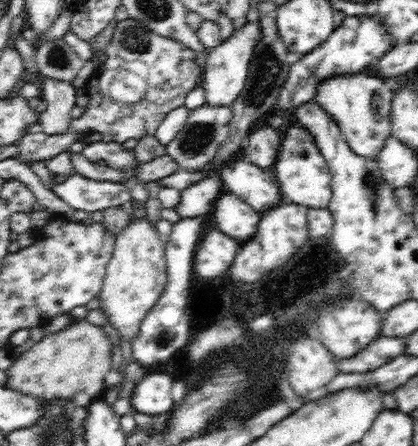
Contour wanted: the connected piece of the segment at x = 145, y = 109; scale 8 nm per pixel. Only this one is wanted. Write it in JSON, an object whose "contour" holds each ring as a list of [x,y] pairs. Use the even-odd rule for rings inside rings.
{"contour":[[[127,18],[112,23],[113,35],[105,49],[105,61],[95,79],[90,82],[90,104],[81,118],[73,119],[65,135],[26,133],[17,143],[21,161],[47,161],[63,152],[76,141],[76,133],[98,131],[113,135],[112,140],[123,143],[127,139],[153,137],[169,111],[184,106],[185,97],[198,80],[199,70],[194,51],[180,42],[163,38],[147,29],[139,21]]]}

